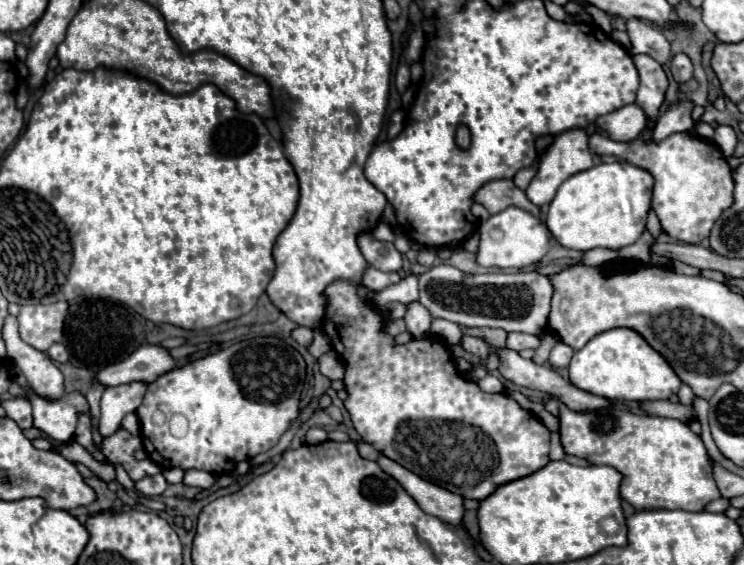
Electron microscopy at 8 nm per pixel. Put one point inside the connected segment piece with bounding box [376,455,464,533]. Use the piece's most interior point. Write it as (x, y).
(433, 500)

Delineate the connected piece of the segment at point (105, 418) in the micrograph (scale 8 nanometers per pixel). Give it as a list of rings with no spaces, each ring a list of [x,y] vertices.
[[[126,383],[118,387],[108,387],[100,401],[100,421],[98,431],[102,437],[110,437],[118,431],[120,421],[126,413],[132,413],[142,403],[146,383]]]

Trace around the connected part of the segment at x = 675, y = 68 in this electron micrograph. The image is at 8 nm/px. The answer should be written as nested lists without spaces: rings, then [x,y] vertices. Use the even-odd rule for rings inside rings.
[[[684,53],[674,55],[670,61],[670,71],[672,71],[672,77],[676,79],[676,83],[684,83],[684,81],[692,79],[692,63],[690,63],[688,55],[684,55]]]

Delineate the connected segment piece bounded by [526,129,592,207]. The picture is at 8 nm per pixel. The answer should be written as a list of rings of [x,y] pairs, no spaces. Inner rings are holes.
[[[572,129],[572,131],[564,131],[560,133],[552,147],[540,157],[540,167],[538,167],[538,173],[536,177],[532,179],[532,183],[528,185],[526,189],[526,195],[528,199],[534,203],[534,205],[544,205],[544,203],[550,203],[558,191],[558,187],[572,175],[580,173],[580,171],[586,171],[592,167],[592,155],[588,151],[588,135],[584,129]]]

